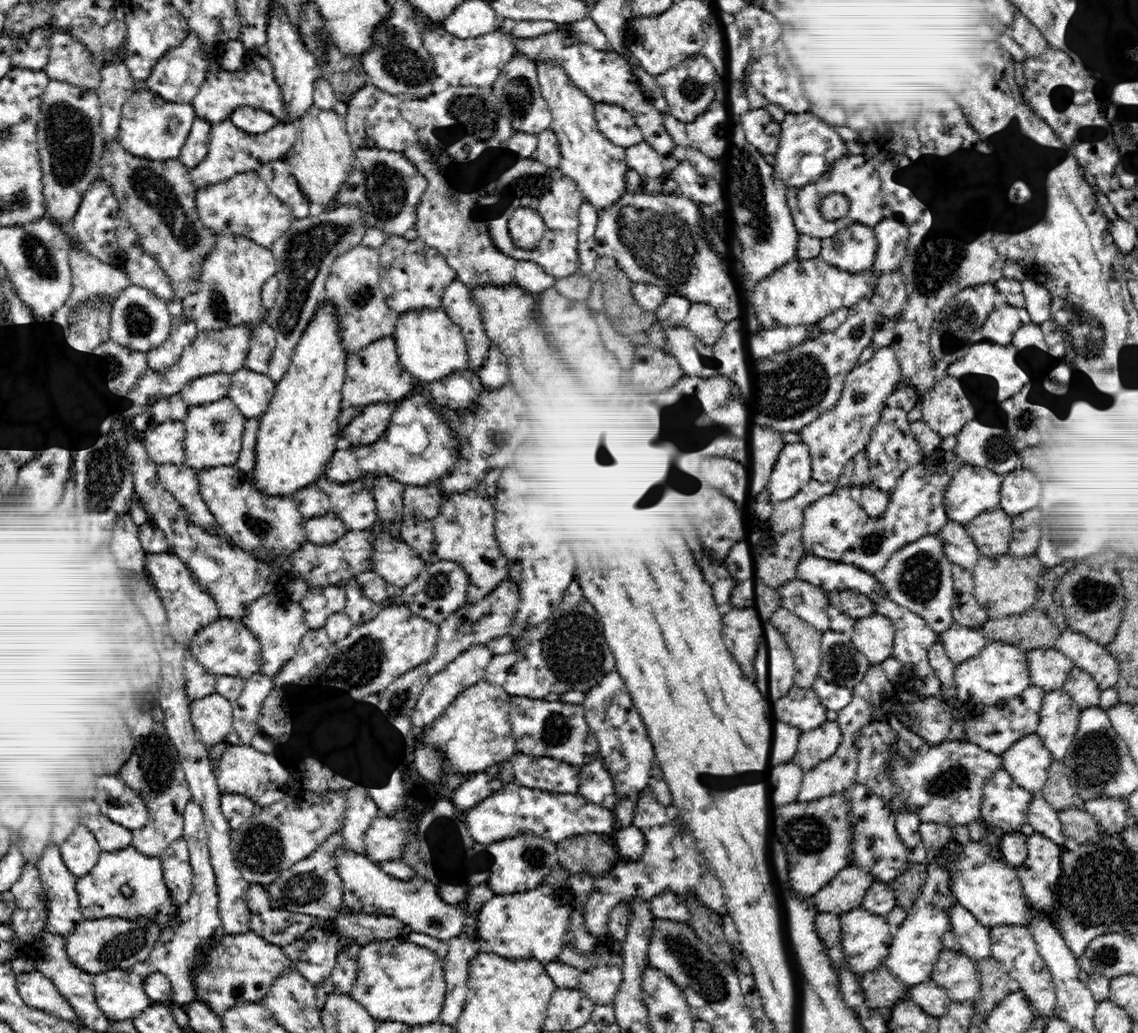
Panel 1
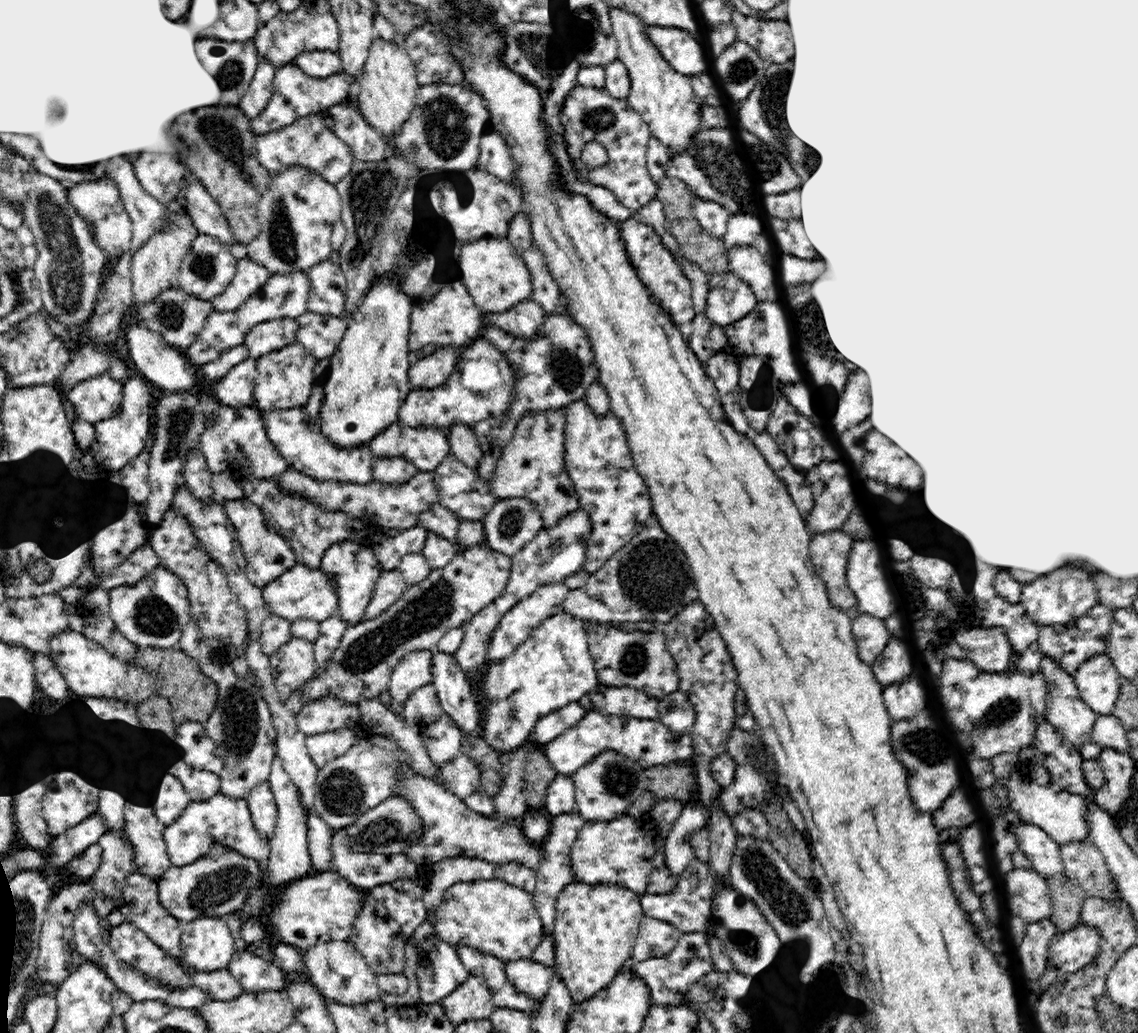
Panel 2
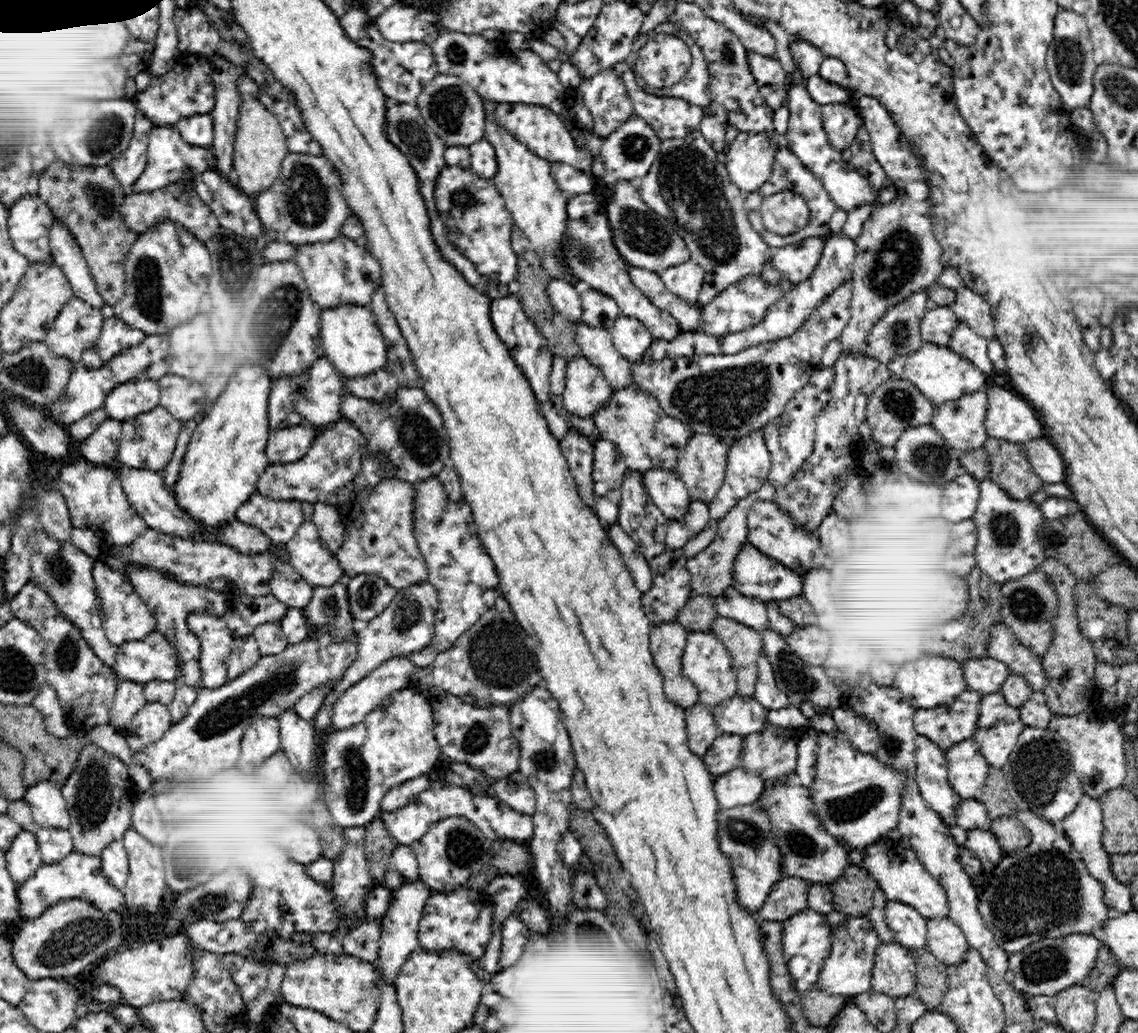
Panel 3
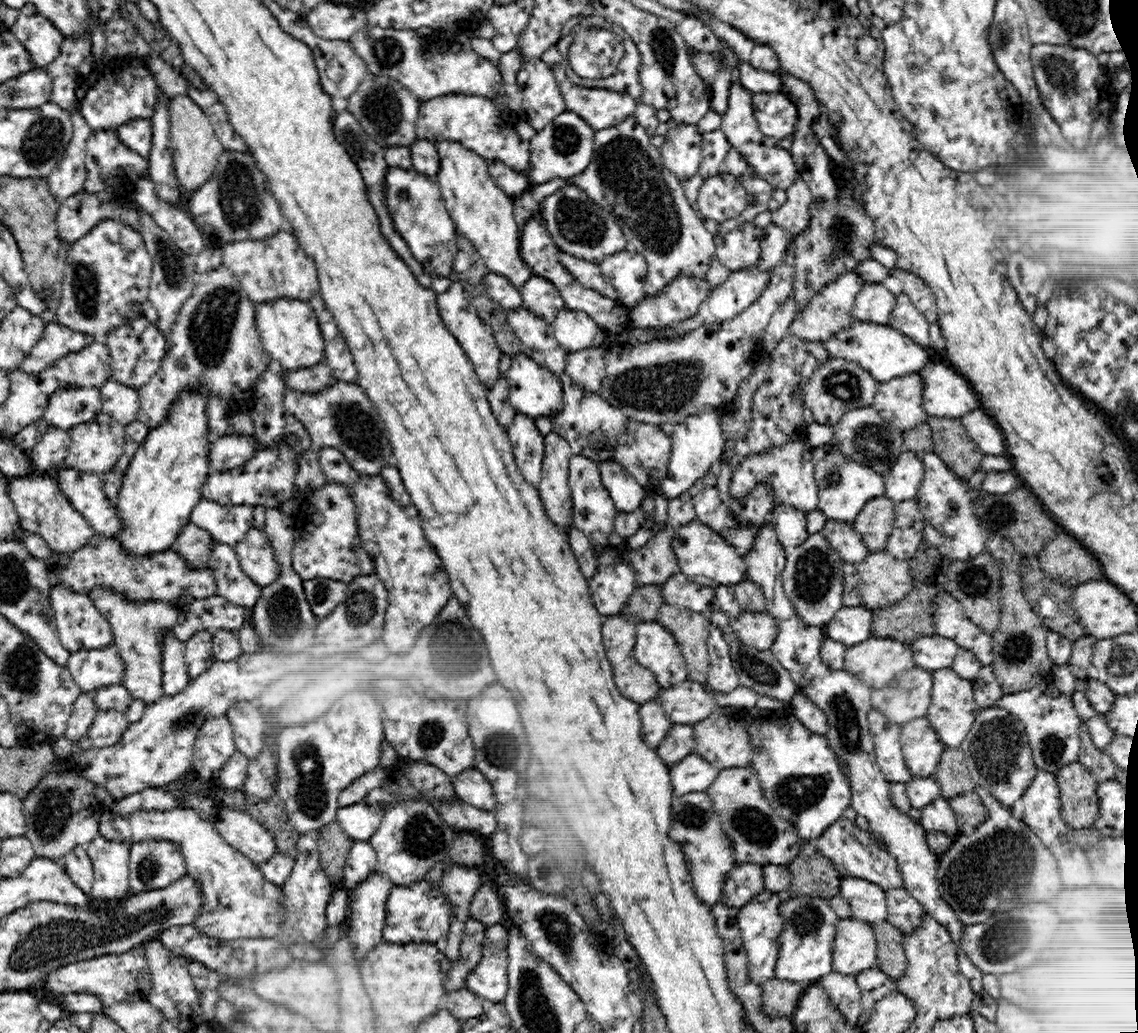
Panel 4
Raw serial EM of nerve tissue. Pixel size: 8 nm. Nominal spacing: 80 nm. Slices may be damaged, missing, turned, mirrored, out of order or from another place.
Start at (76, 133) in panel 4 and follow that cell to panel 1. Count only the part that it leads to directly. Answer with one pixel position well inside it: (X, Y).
(195, 151)

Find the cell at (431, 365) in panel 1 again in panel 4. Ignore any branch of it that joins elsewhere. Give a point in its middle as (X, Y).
(291, 332)

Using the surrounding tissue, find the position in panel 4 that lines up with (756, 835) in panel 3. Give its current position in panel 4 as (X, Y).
(713, 822)

